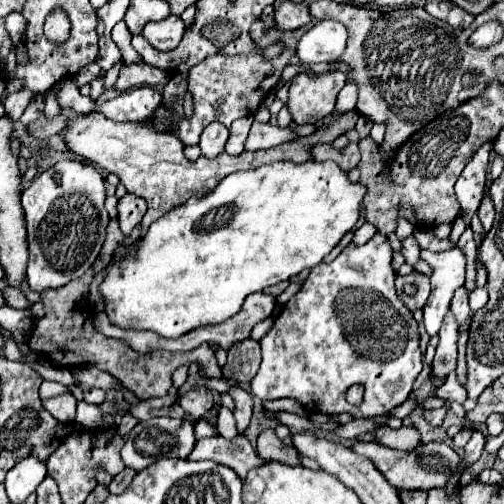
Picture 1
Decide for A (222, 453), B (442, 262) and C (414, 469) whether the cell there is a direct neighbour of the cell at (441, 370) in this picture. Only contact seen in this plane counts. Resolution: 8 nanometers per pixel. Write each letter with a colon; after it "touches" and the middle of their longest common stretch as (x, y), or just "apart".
A: apart
B: touches (442, 322)
C: apart

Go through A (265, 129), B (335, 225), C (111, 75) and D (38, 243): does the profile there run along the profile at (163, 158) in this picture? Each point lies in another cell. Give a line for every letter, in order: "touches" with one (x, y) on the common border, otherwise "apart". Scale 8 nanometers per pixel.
A: touches (272, 147)
B: touches (221, 180)
C: apart
D: touches (91, 163)

